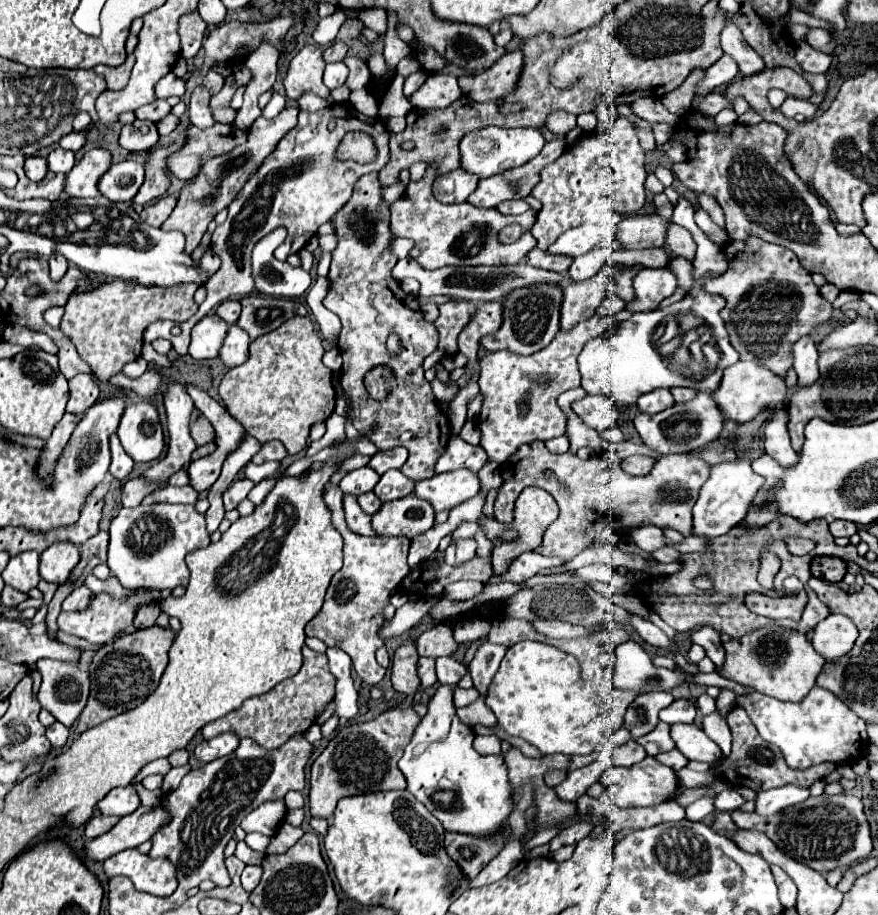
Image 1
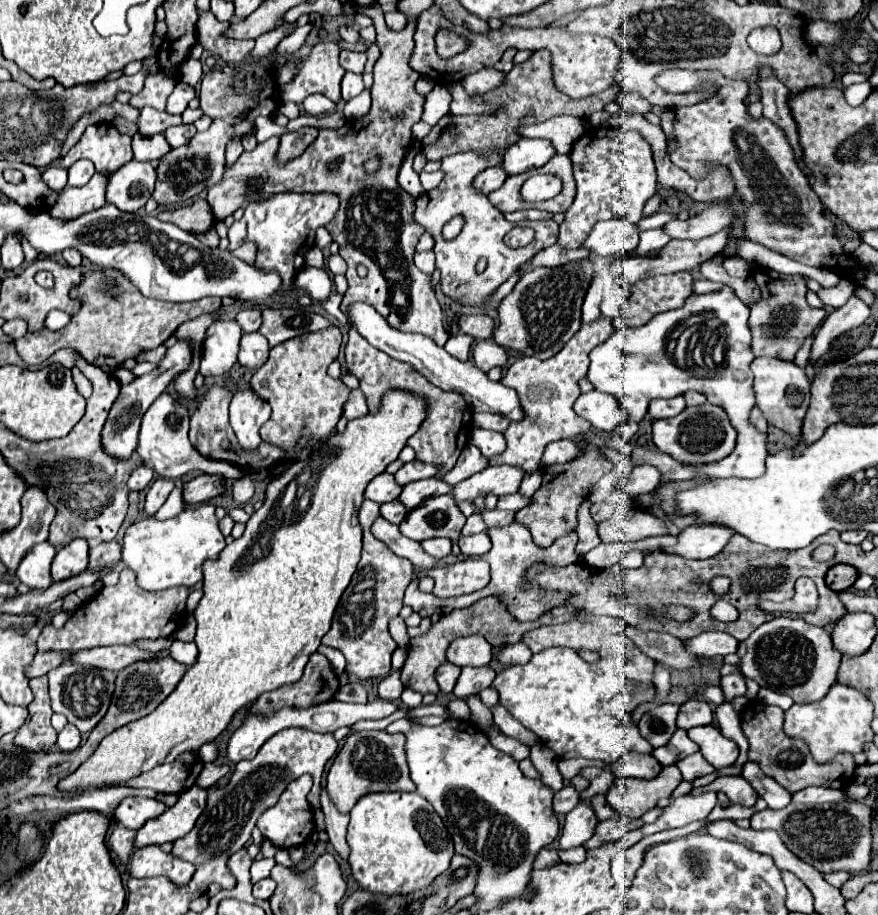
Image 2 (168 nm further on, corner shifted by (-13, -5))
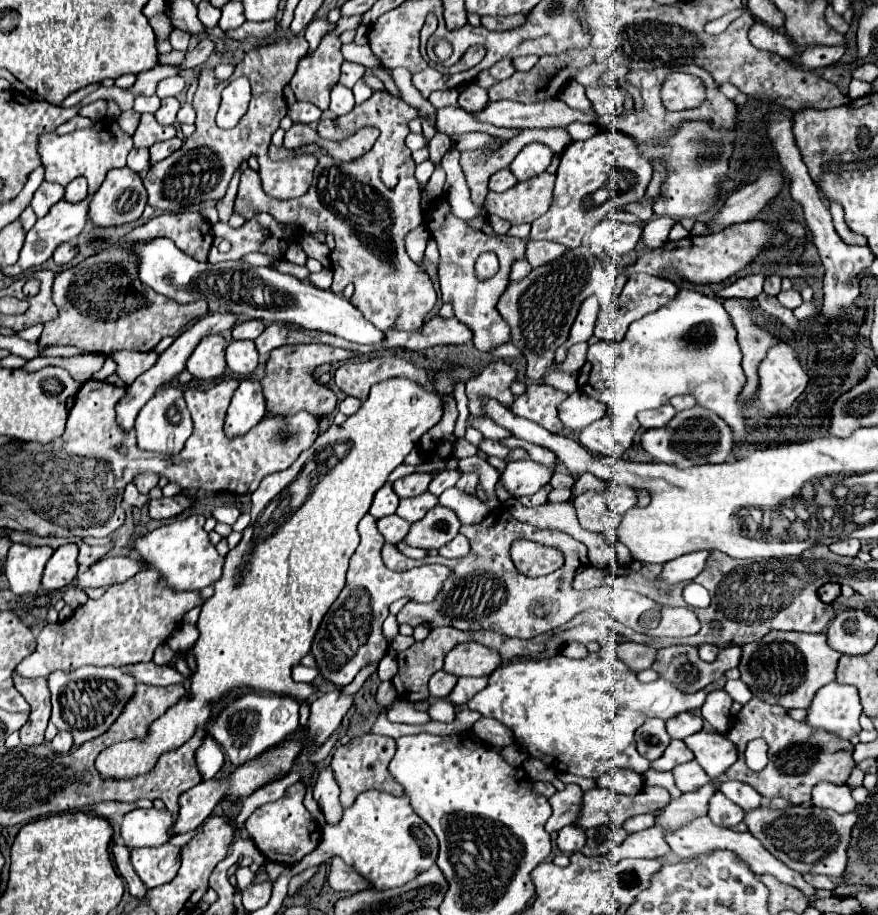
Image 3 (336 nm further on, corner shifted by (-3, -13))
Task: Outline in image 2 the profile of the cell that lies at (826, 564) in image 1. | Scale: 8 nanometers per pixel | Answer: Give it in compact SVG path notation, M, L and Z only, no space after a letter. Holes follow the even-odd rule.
M836 564L834 568L828 570L826 574L826 584L828 588L832 588L834 592L844 592L848 590L858 578L858 572L852 566L844 566L844 564Z

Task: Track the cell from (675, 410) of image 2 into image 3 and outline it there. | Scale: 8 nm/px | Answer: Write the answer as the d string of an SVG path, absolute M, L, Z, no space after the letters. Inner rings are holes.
M664 404L656 410L646 410L646 412L640 412L638 414L638 422L644 426L644 428L660 428L660 426L666 426L672 416L676 414L676 410L672 408L672 404Z

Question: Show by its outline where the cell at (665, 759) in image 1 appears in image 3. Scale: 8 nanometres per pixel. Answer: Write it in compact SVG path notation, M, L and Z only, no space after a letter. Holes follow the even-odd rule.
M696 760L676 766L676 768L672 770L672 774L674 774L674 778L676 778L676 786L678 786L682 792L698 790L700 786L704 786L704 784L710 782L708 774L700 768L700 764L698 764Z

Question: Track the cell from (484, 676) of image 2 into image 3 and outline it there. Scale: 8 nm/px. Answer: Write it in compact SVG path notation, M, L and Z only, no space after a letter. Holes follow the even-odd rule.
M482 676L482 678L460 678L454 686L454 690L450 692L448 700L456 706L462 706L466 704L476 692L480 692L484 686L488 684L488 678Z

